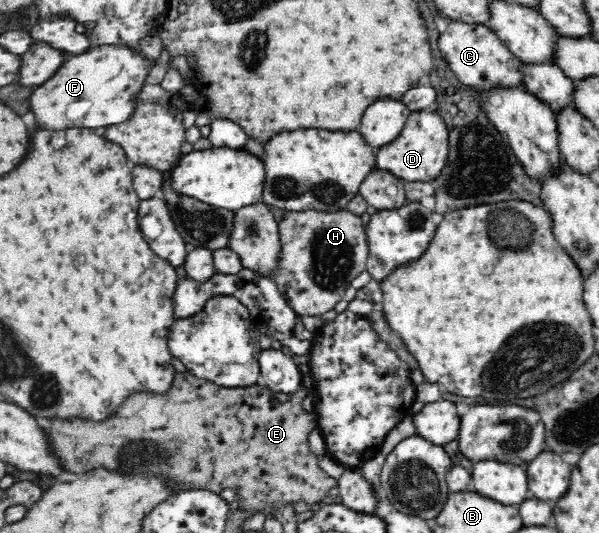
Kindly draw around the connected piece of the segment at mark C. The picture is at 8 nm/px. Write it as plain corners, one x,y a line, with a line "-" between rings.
452,18
446,30
439,34
437,43
449,68
463,84
475,88
494,88
521,82
521,59
486,23
464,22
459,18

